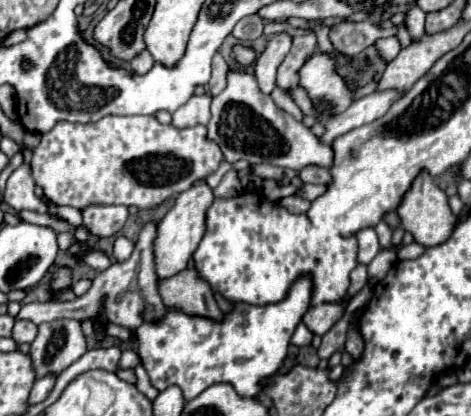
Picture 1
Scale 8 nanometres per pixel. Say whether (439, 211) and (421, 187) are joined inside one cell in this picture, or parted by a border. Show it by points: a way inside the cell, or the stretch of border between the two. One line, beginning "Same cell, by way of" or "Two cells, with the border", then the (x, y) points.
Same cell, by way of (425, 200)

